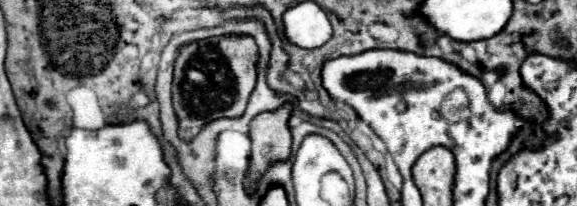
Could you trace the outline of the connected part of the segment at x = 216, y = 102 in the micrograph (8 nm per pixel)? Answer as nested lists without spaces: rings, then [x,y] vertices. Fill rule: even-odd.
[[[221,36],[221,38],[207,38],[199,42],[185,44],[175,64],[175,78],[173,78],[173,108],[179,120],[179,138],[193,140],[199,130],[217,120],[217,118],[237,118],[243,116],[249,96],[255,88],[257,80],[257,46],[253,38],[237,38],[237,36]],[[197,68],[209,76],[209,84],[205,88],[195,86],[185,78],[185,72]]]

